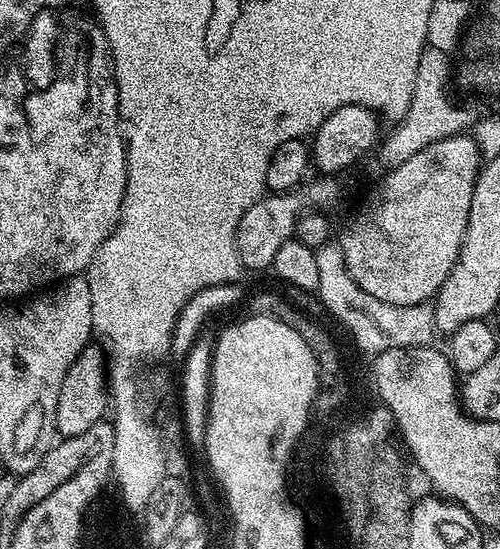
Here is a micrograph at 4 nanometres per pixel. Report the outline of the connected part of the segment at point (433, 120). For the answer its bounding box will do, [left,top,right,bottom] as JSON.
[377,50,475,170]

